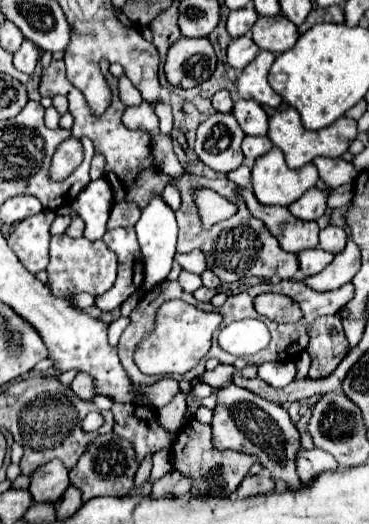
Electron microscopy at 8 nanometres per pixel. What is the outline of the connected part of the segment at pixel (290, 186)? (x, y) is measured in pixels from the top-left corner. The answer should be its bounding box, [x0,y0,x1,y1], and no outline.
[251,148,319,206]

